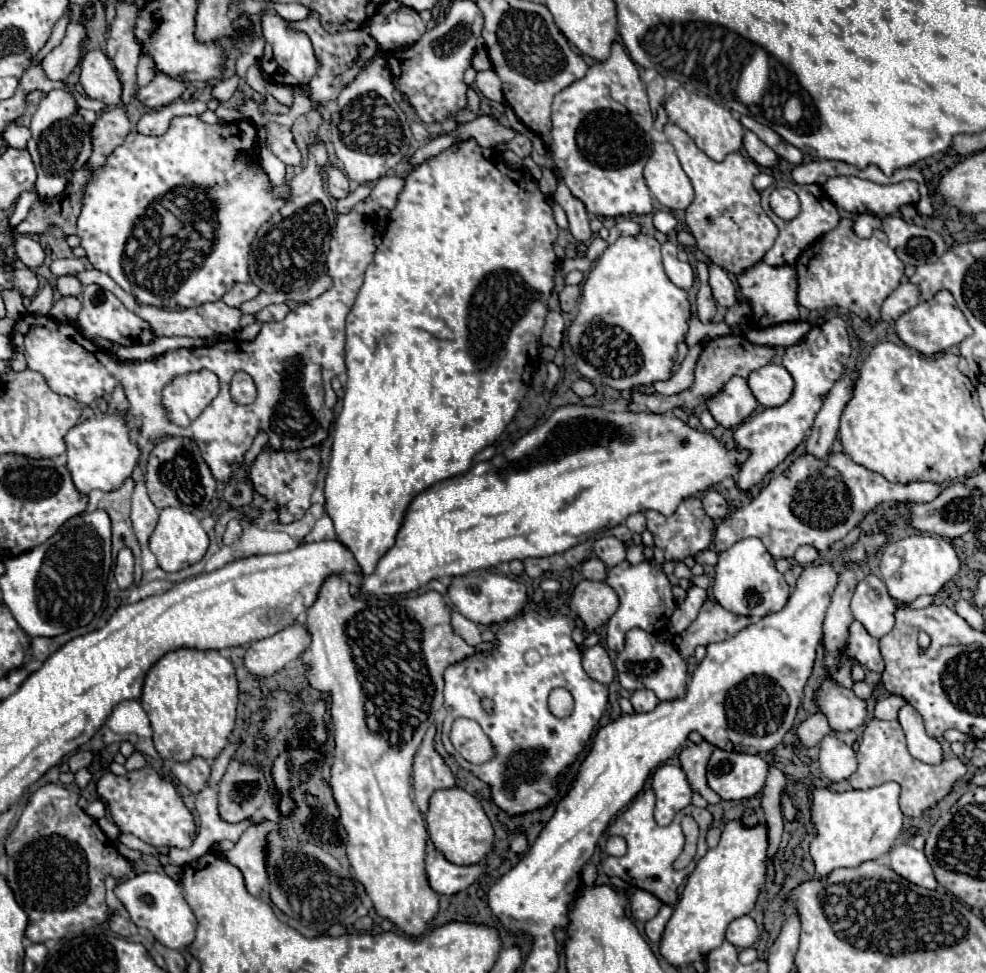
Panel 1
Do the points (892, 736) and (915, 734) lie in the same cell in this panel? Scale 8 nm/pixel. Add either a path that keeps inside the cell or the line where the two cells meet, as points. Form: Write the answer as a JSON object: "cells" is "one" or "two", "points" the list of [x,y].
{"cells":"two","points":[[897,719],[904,731],[908,752],[916,760],[934,765],[942,762],[943,759]]}

